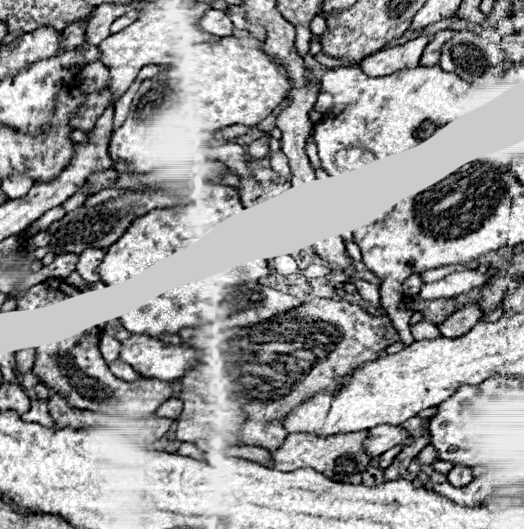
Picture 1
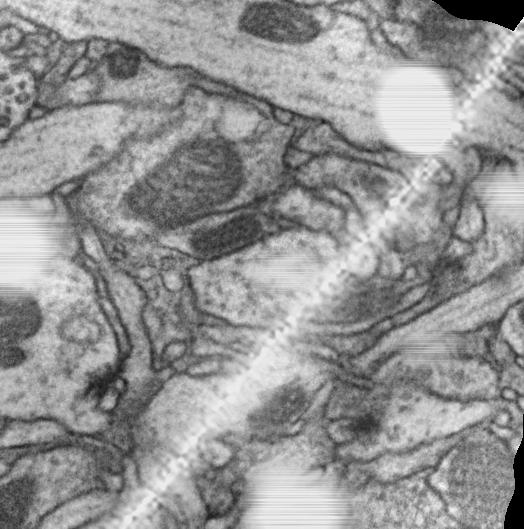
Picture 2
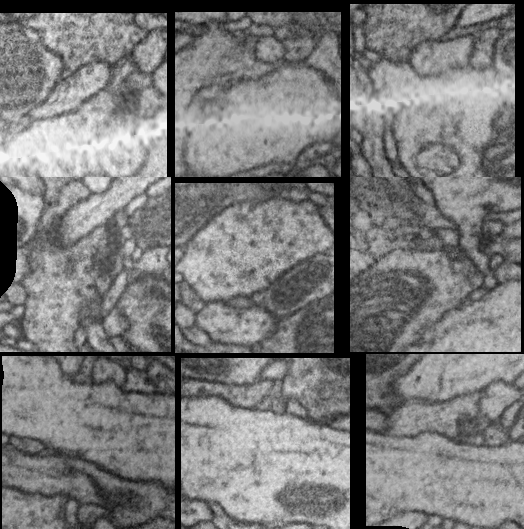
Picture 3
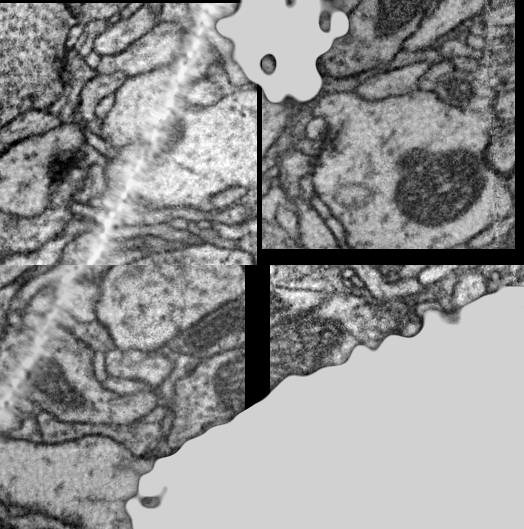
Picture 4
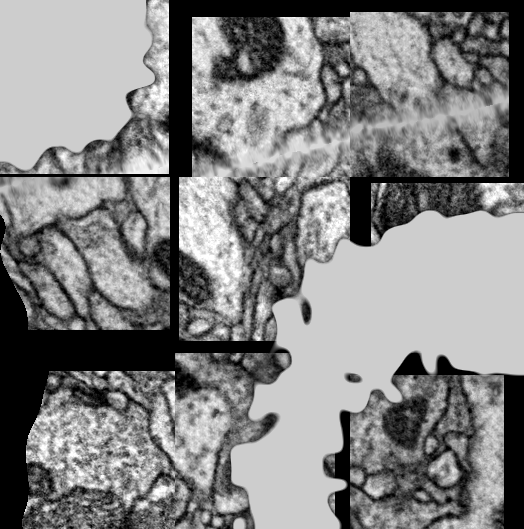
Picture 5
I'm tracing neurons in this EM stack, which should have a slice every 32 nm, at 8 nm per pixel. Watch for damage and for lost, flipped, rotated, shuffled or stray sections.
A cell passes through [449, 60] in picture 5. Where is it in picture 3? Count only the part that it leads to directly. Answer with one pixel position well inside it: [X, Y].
[497, 397]

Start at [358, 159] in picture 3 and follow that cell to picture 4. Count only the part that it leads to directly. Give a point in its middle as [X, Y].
[285, 218]

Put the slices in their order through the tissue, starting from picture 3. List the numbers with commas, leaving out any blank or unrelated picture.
3, 1, 2, 4, 5

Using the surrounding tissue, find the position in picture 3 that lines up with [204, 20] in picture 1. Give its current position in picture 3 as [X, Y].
[259, 51]

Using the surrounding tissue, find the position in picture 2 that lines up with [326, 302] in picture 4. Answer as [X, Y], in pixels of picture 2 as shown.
[142, 230]

